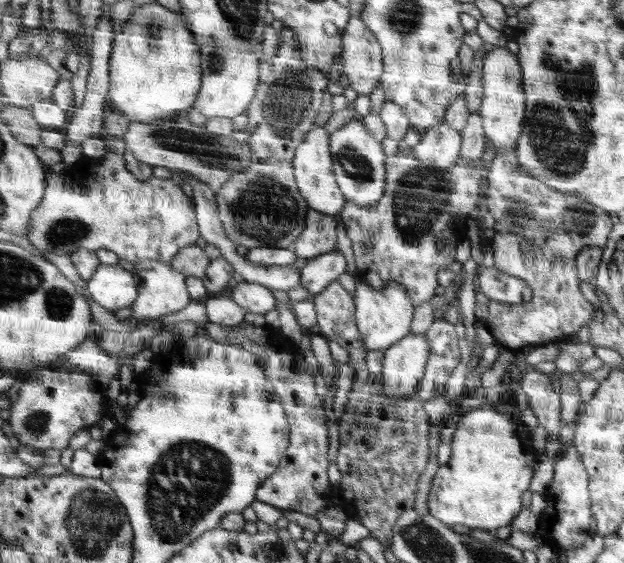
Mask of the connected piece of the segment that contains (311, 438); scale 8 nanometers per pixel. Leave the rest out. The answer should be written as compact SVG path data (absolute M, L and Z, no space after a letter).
M208 322L205 329L208 332L207 335L214 341L239 345L256 355L256 362L274 386L274 391L282 402L286 419L289 423L289 444L285 455L280 459L276 472L269 475L268 479L265 479L256 490L255 501L272 504L274 507L280 508L283 511L294 510L310 515L319 523L319 531L338 537L344 531L345 523L336 518L324 515L324 509L330 506L330 503L328 503L328 497L330 497L330 489L328 489L330 487L330 481L328 481L328 475L326 475L326 469L328 469L328 455L326 455L326 451L328 451L328 429L326 429L322 400L318 399L318 395L314 391L314 376L308 375L306 371L296 371L296 369L292 371L292 353L282 347L282 337L280 337L280 345L278 345L278 341L276 341L278 331L276 329L273 330L266 326L254 327L254 325L246 322L235 327L224 327Z

